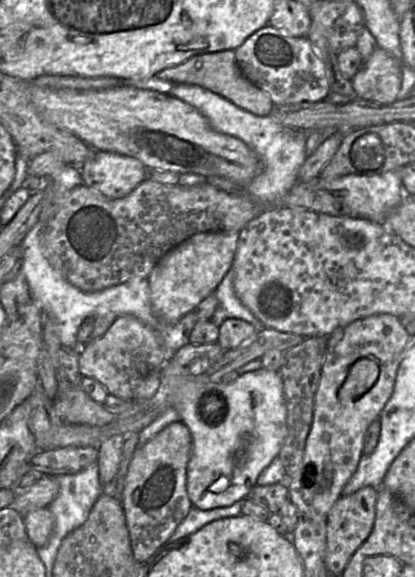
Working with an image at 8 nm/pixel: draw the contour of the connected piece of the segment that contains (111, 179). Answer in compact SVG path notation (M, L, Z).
M95 151L82 165L83 184L108 199L130 194L148 175L137 159L109 151Z

